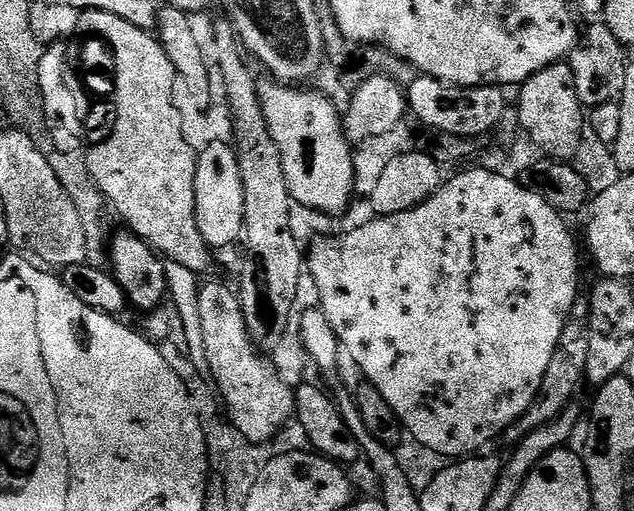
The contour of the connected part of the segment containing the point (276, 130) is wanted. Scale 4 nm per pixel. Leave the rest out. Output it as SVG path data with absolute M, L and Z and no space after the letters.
M271 83L263 85L259 94L259 102L263 105L263 114L269 127L269 135L273 143L277 143L281 155L281 167L285 175L287 189L291 200L296 205L304 205L324 215L339 213L347 204L355 190L355 167L352 144L347 139L341 113L327 97L319 93L306 93L306 88L292 87L287 83Z

